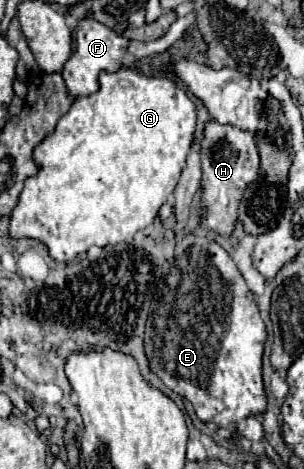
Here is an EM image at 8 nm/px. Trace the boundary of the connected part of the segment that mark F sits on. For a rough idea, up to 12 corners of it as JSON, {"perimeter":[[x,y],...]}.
{"perimeter":[[83,18],[63,80],[73,100],[99,90],[129,40]]}

